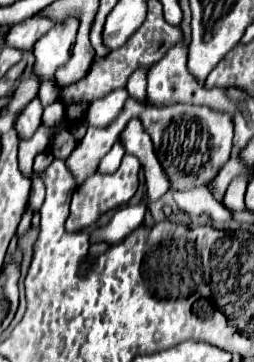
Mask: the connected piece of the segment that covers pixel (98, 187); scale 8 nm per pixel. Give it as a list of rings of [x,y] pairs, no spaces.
[[[124,155],[122,165],[116,173],[110,173],[110,175],[96,173],[96,175],[86,179],[72,195],[70,217],[66,219],[66,231],[74,233],[74,231],[80,231],[80,229],[86,229],[86,227],[94,225],[102,213],[106,213],[106,211],[110,211],[118,205],[128,203],[128,199],[136,193],[136,187],[138,187],[138,171],[140,171],[138,159],[132,157],[132,155]]]

